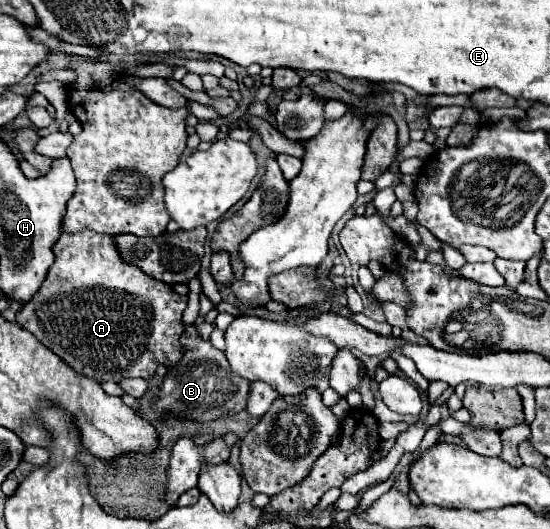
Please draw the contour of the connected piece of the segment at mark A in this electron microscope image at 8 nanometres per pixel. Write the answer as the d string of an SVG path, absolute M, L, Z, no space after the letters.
M61 230L59 240L53 244L53 252L55 264L49 268L41 290L31 298L31 302L27 302L27 306L21 308L21 312L17 310L17 324L21 328L29 330L75 372L93 380L119 382L135 376L149 378L155 374L159 364L173 366L181 358L181 312L187 308L187 296L175 294L173 286L147 276L141 268L135 268L135 264L127 264L115 248L115 236L91 230L77 234Z

